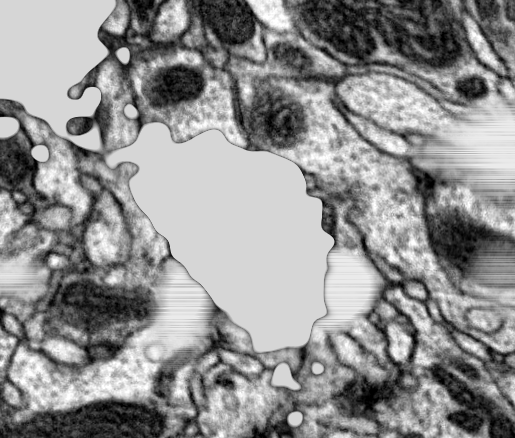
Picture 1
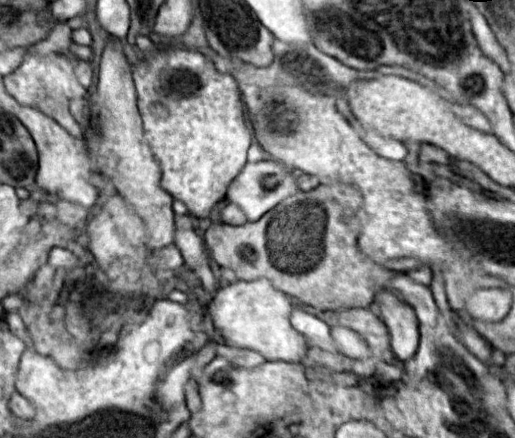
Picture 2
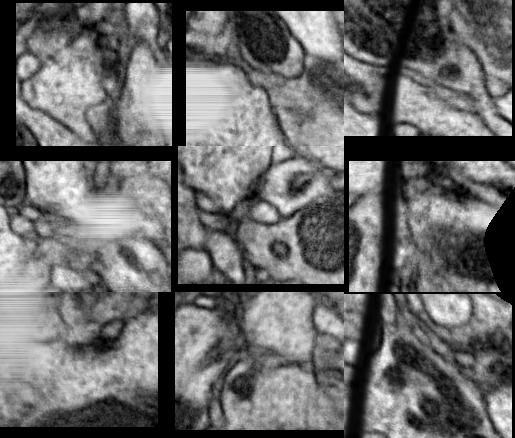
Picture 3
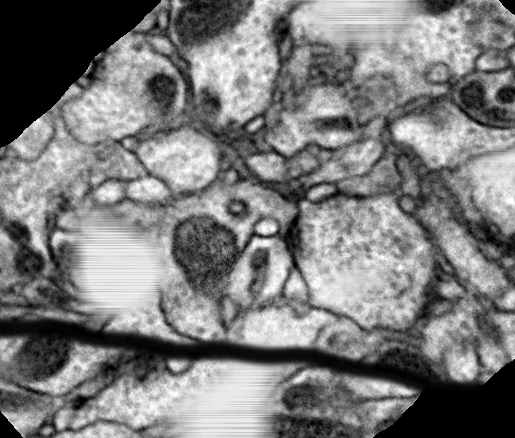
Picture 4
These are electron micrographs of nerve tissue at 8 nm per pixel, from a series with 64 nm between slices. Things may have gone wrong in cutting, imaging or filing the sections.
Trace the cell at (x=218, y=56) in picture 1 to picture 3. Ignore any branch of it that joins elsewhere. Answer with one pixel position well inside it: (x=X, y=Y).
(x=265, y=79)

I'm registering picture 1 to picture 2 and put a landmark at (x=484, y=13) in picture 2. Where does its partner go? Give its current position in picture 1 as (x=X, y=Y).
(x=480, y=23)

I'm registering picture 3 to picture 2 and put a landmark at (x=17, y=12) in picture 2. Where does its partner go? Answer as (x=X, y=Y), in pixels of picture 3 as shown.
(x=43, y=17)

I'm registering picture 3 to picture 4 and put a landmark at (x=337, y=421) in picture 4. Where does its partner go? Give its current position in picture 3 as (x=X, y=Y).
(x=365, y=0)

